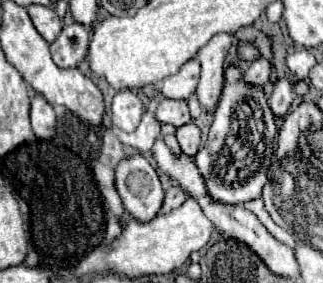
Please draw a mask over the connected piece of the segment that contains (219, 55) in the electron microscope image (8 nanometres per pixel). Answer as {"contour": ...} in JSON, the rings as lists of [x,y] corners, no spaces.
{"contour":[[[215,34],[199,52],[197,60],[201,64],[201,78],[197,86],[197,98],[205,112],[213,112],[223,90],[223,62],[233,46],[235,34]]]}

